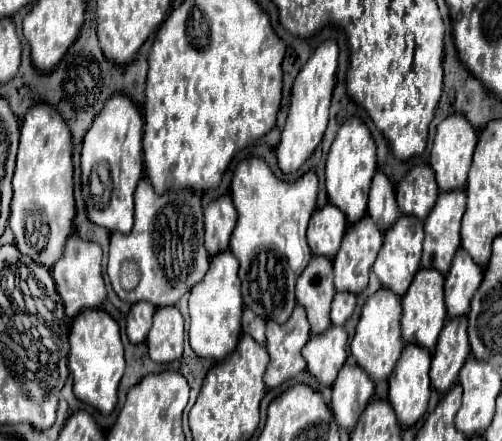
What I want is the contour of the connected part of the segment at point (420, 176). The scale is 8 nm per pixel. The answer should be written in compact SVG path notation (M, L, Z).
M430 165L414 167L398 185L396 191L400 213L416 219L426 219L438 199L438 185Z

